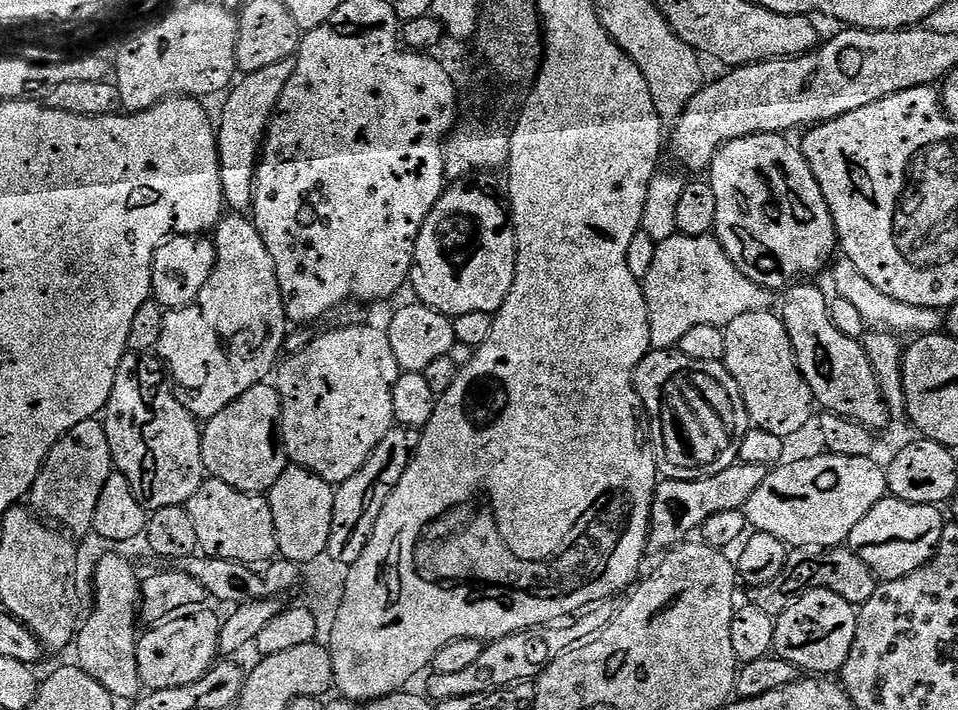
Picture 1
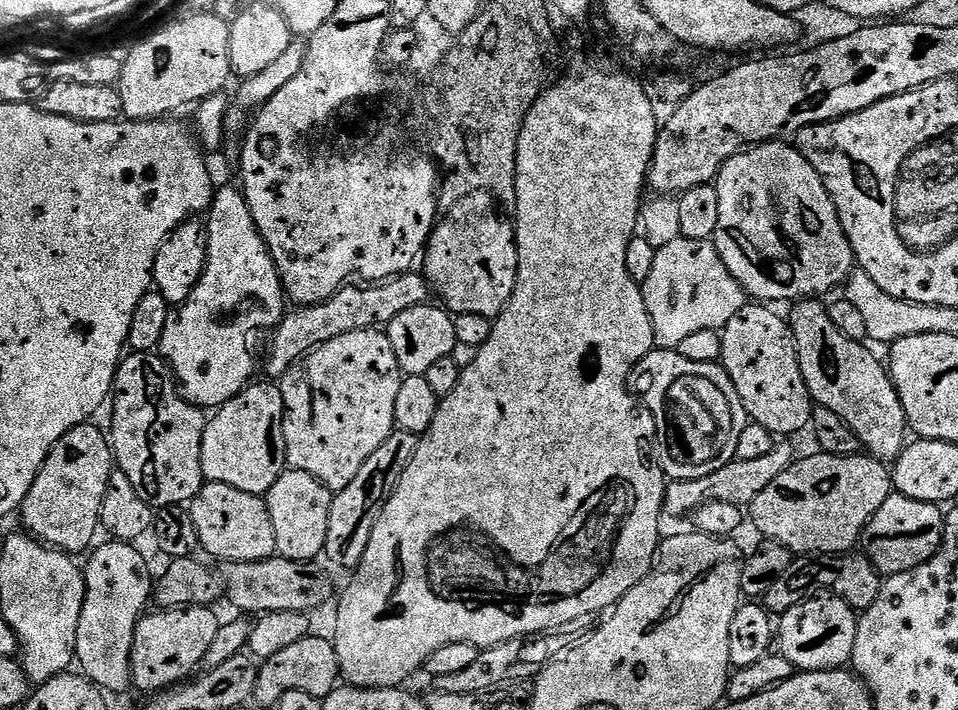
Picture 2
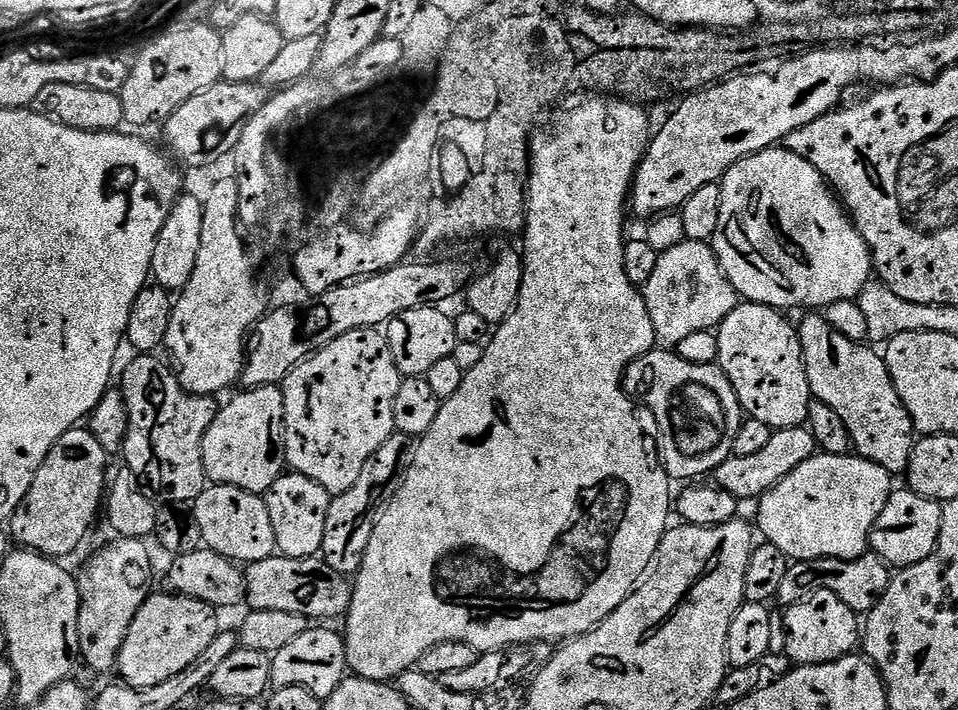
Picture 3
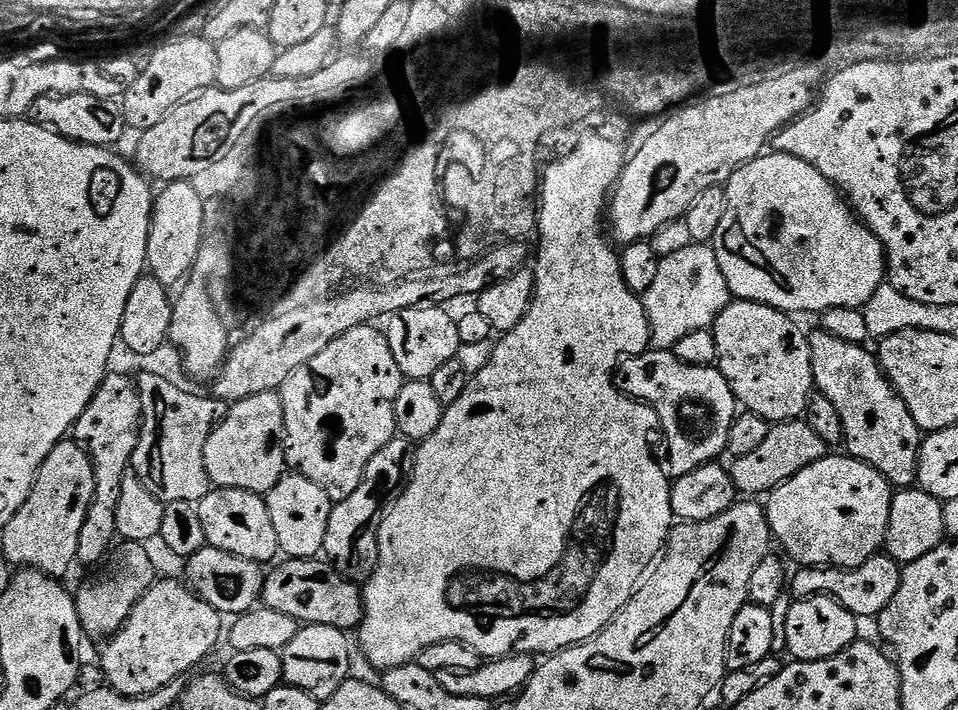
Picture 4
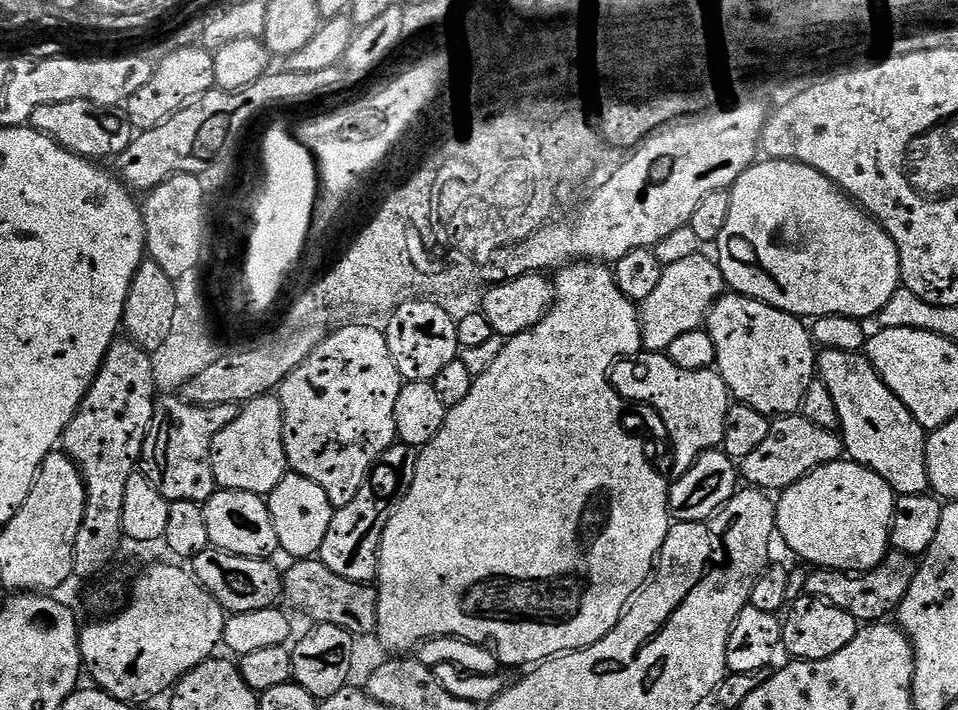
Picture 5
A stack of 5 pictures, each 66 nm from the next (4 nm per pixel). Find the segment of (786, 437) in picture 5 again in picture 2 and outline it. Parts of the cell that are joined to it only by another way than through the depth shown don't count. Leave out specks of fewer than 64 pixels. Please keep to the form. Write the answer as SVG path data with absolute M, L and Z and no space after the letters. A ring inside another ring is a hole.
M777 442L774 450L770 450L770 454L765 454L763 458L731 460L726 466L722 466L722 470L714 470L714 474L706 478L671 481L664 490L665 513L673 512L676 516L684 516L688 512L689 515L695 513L697 508L701 508L710 500L751 506L754 498L758 498L758 494L762 494L762 490L766 490L766 486L770 486L770 482L774 482L778 474L785 472L794 463L792 448L788 444L791 443Z

